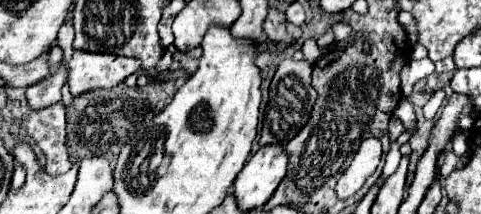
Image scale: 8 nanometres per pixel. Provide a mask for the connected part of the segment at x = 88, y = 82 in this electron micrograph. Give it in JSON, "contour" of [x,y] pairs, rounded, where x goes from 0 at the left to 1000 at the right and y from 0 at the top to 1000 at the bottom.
{"contour":[[[154,243],[146,280],[146,430],[150,449],[166,449],[187,421],[237,411],[258,383],[270,346],[293,318],[293,290],[229,262],[229,252],[191,252],[191,243]]]}

